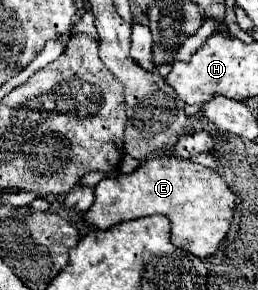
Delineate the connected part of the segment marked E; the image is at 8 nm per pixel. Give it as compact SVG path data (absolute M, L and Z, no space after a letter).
M151 158L131 174L107 176L95 186L95 202L85 214L91 232L103 232L119 222L163 214L171 222L171 244L193 256L209 256L227 236L233 220L235 194L211 168L183 158Z

